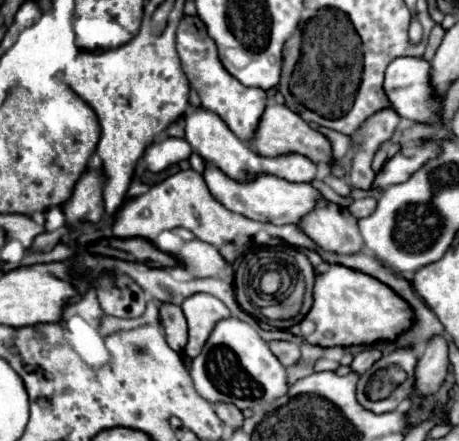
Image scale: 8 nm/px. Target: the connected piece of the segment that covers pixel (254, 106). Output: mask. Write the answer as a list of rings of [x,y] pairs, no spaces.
[[[183,16],[179,28],[177,28],[177,52],[181,58],[183,72],[189,80],[189,84],[197,90],[201,104],[215,112],[227,126],[229,130],[243,142],[251,140],[257,122],[267,106],[267,94],[261,88],[249,88],[243,86],[239,80],[235,80],[219,62],[217,58],[217,48],[215,42],[207,36],[205,24],[197,16]]]

